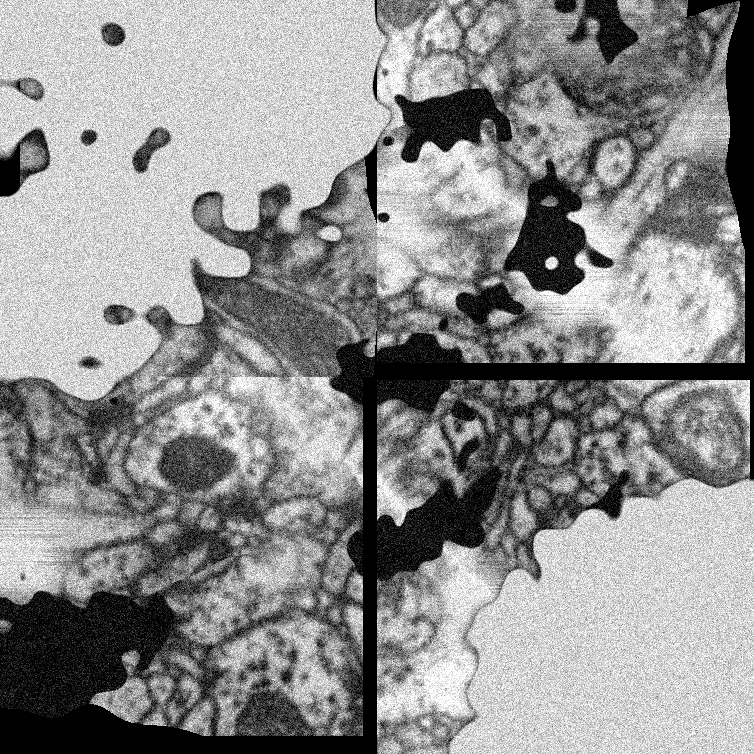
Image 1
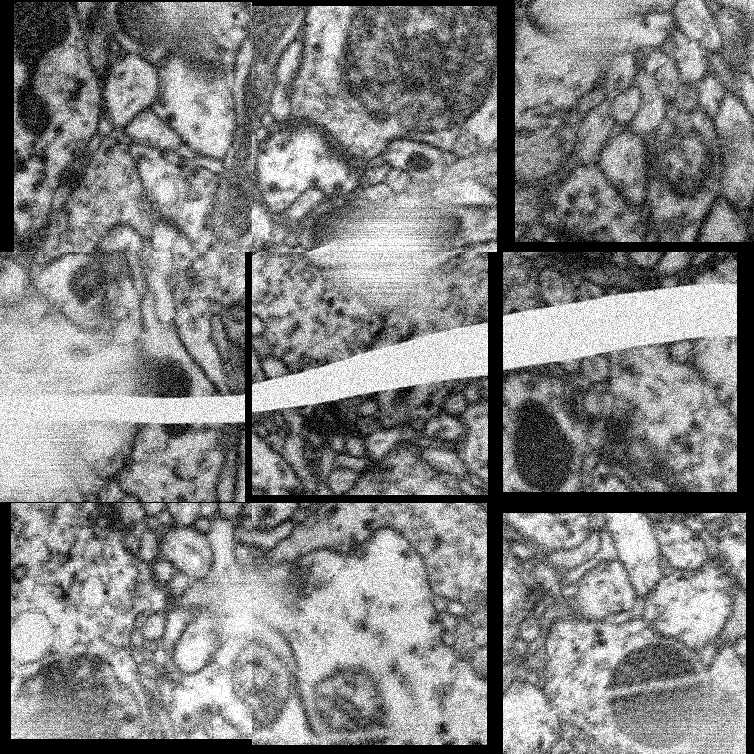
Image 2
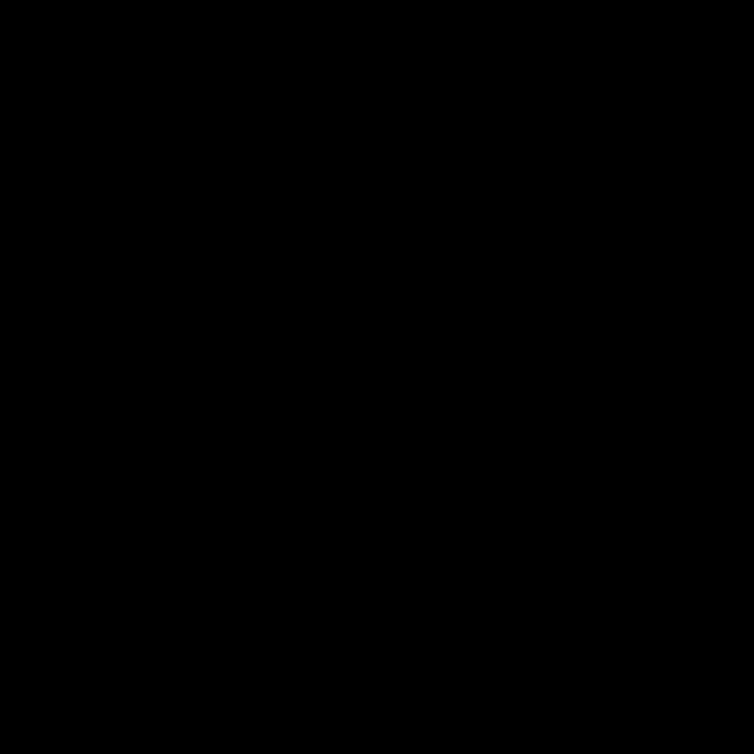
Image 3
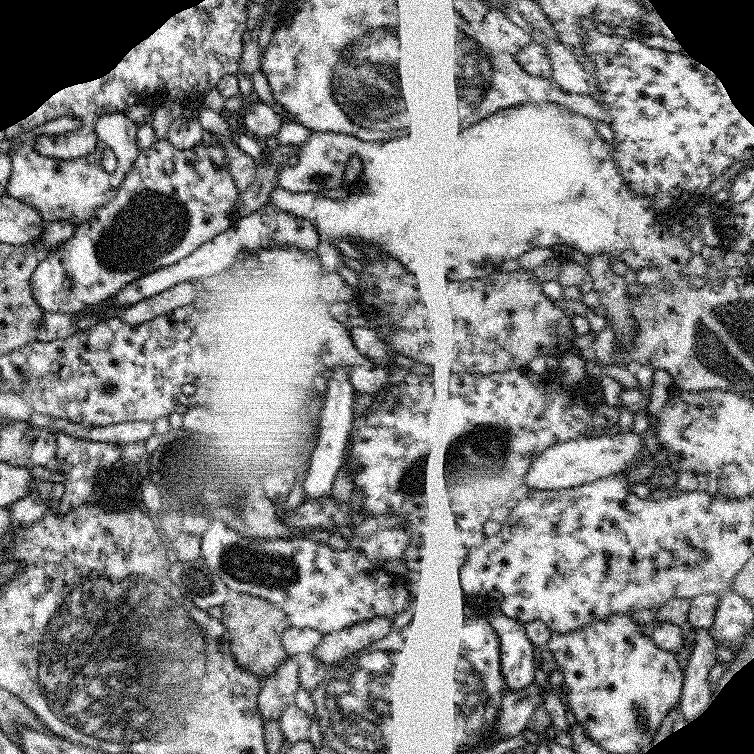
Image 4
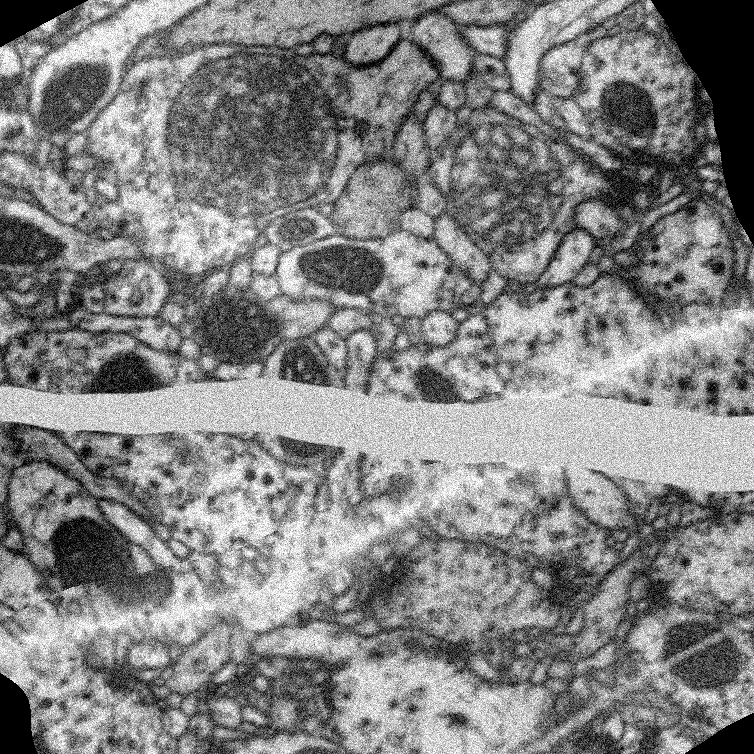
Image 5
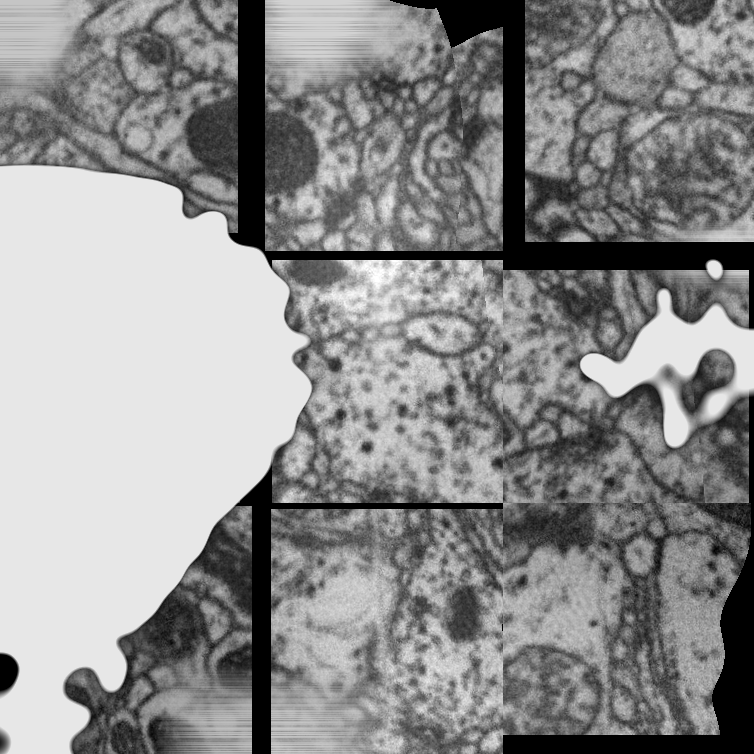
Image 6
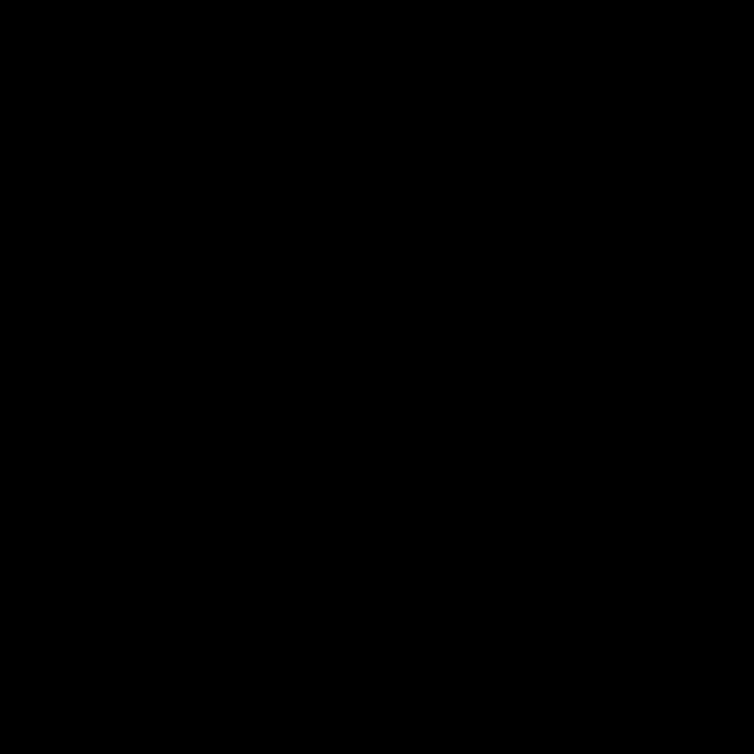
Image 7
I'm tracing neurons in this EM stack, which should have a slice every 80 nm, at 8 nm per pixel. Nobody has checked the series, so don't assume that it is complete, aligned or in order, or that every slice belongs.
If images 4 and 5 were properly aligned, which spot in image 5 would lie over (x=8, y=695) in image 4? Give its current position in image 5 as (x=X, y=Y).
(x=160, y=52)

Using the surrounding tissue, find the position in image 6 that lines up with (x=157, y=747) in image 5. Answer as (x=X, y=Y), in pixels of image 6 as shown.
(x=432, y=65)

